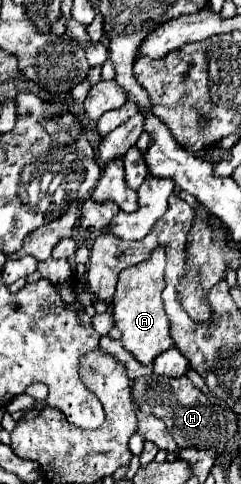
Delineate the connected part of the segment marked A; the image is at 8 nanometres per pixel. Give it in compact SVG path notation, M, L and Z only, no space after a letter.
M156 247L150 259L134 267L122 269L118 275L116 293L112 299L116 327L122 333L122 343L128 351L134 353L134 357L140 363L152 363L154 357L158 357L162 351L174 347L174 341L170 337L170 323L168 323L164 303L162 303L164 263L166 263L166 253L162 247Z

